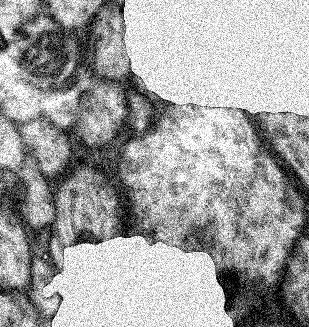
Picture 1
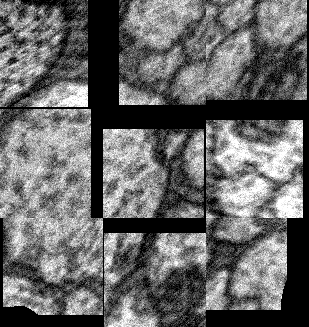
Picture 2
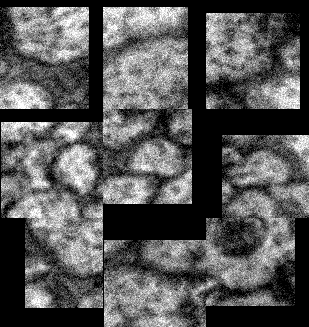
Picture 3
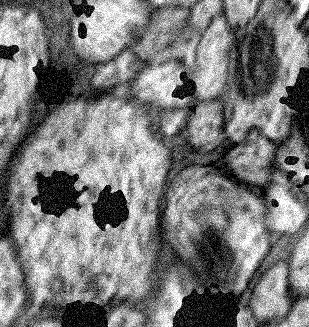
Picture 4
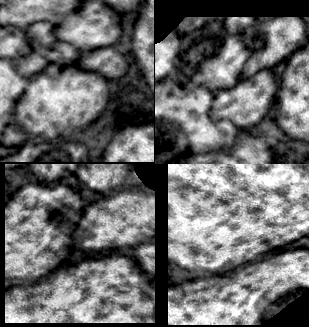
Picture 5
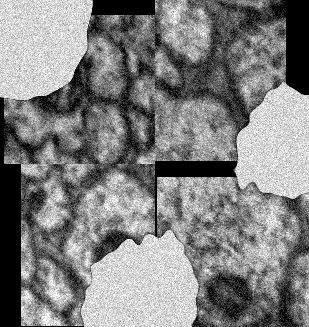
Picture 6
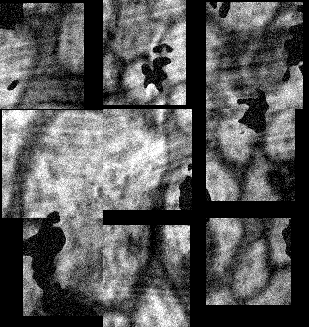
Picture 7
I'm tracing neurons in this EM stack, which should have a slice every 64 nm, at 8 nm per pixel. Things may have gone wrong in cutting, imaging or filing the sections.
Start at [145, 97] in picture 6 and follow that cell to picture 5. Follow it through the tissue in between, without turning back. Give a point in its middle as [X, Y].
[98, 25]

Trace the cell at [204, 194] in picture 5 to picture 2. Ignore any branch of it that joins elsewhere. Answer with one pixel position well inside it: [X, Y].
[65, 202]

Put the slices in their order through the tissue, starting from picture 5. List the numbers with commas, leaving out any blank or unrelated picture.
5, 3, 4, 2, 7, 1, 6

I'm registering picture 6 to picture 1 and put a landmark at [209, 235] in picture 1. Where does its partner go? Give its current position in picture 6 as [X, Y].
[211, 251]

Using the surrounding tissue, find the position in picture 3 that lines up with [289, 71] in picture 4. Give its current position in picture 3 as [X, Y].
[249, 270]

